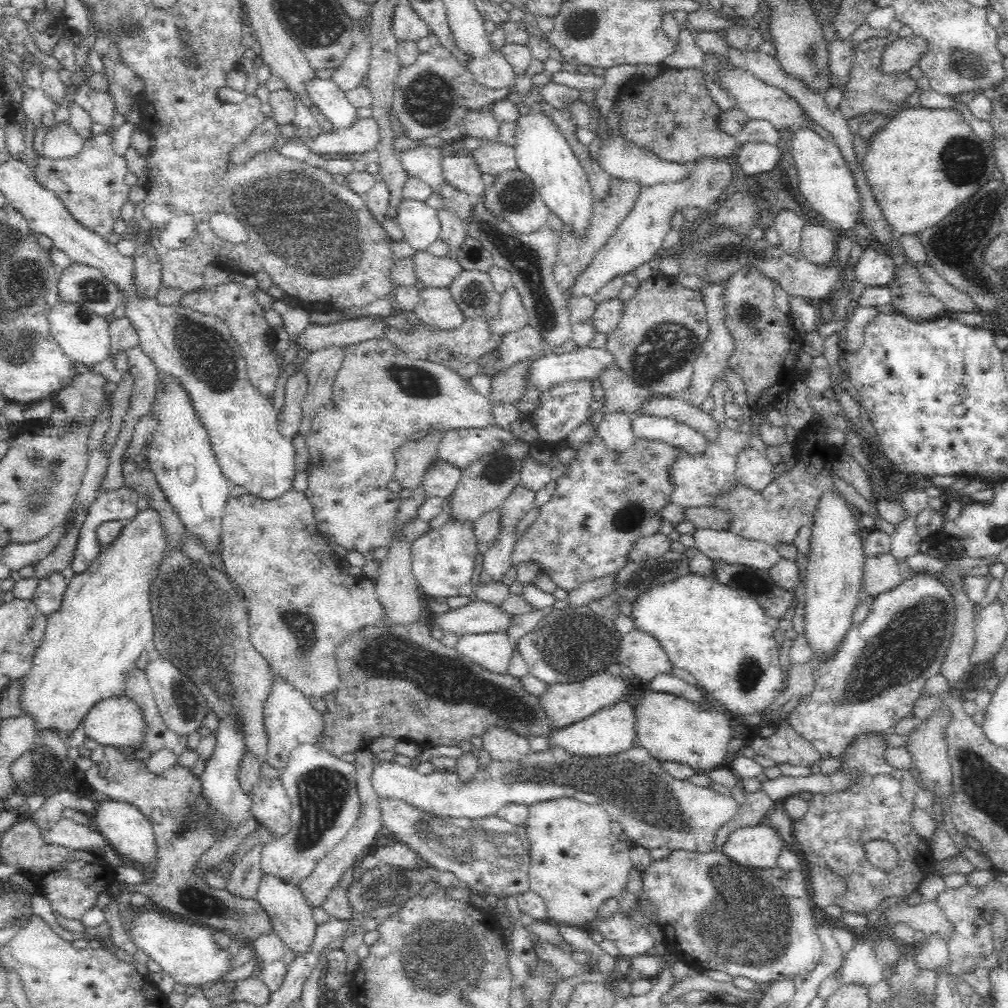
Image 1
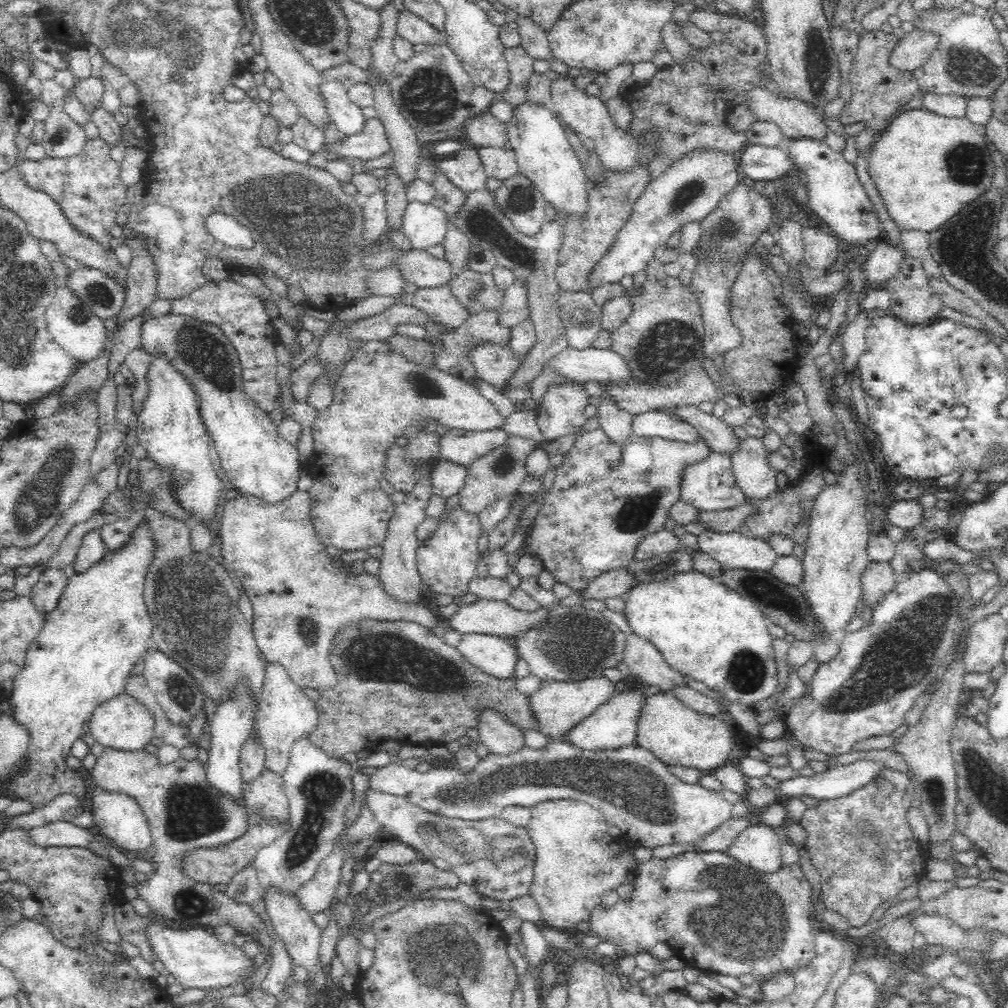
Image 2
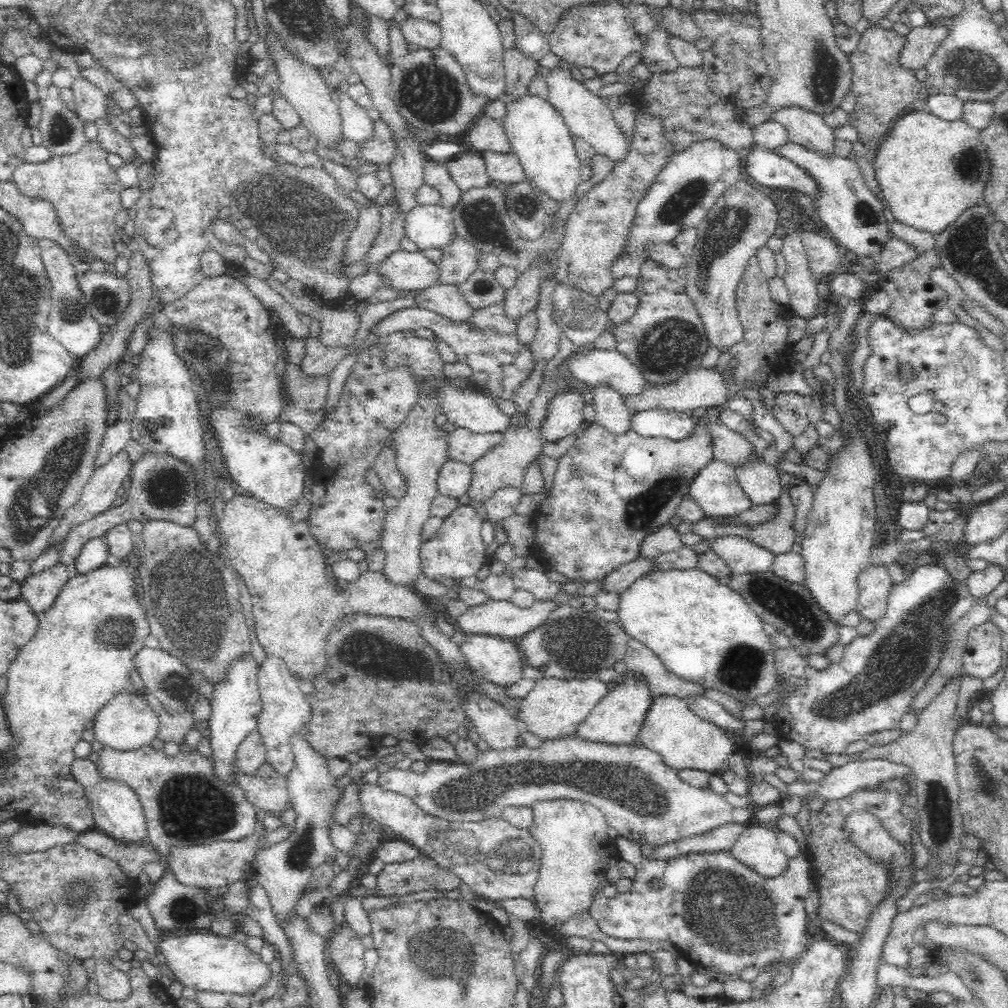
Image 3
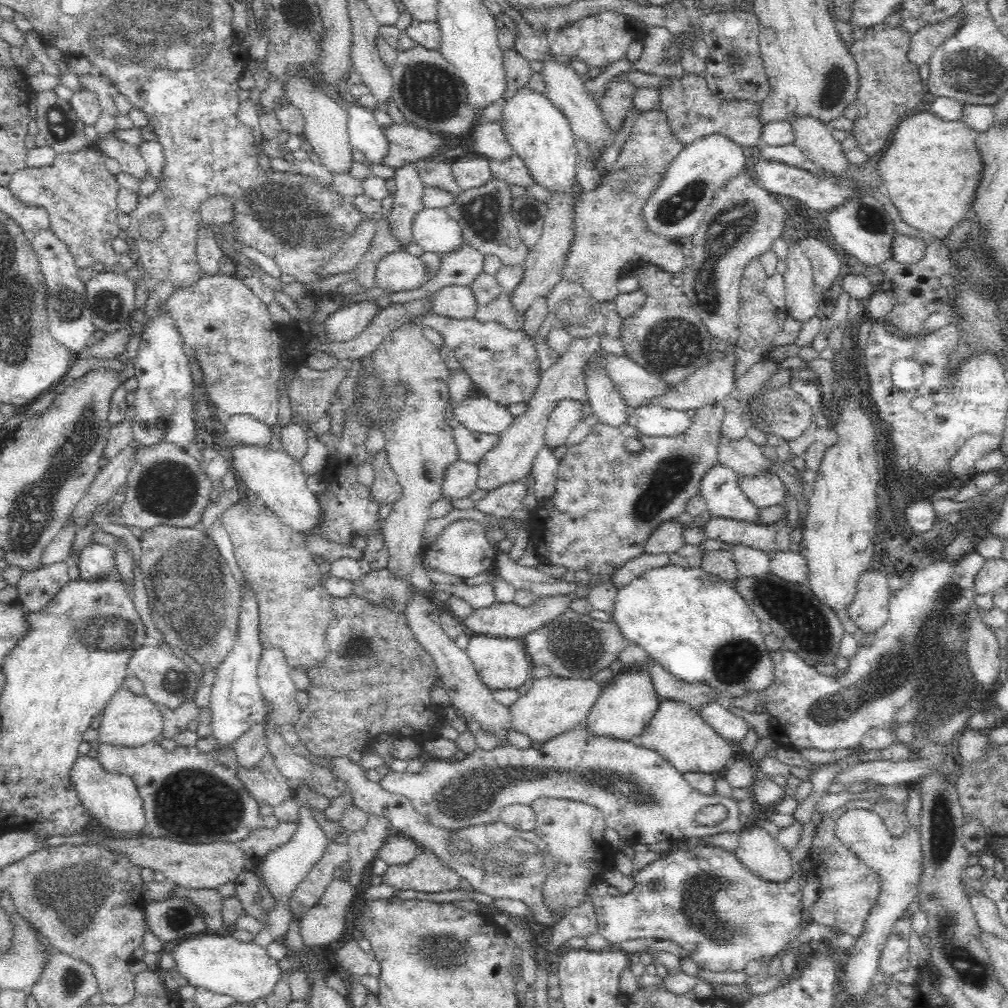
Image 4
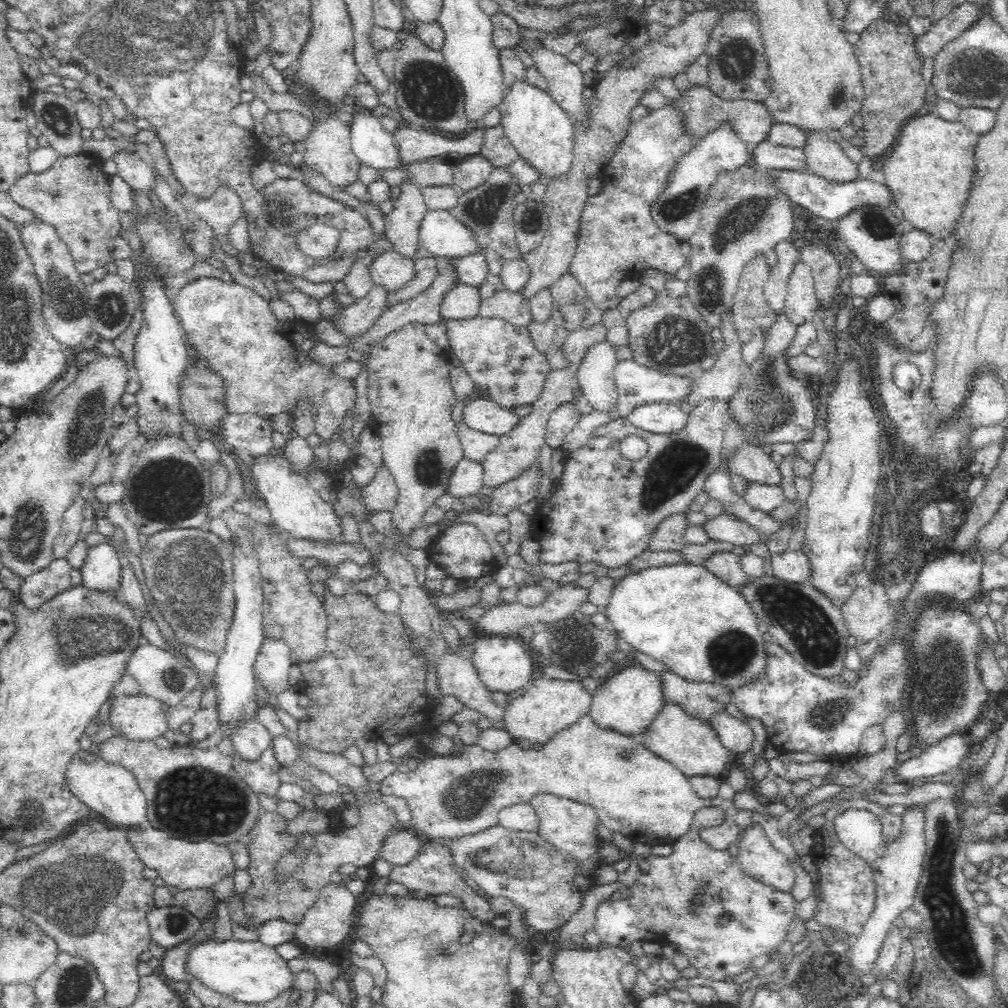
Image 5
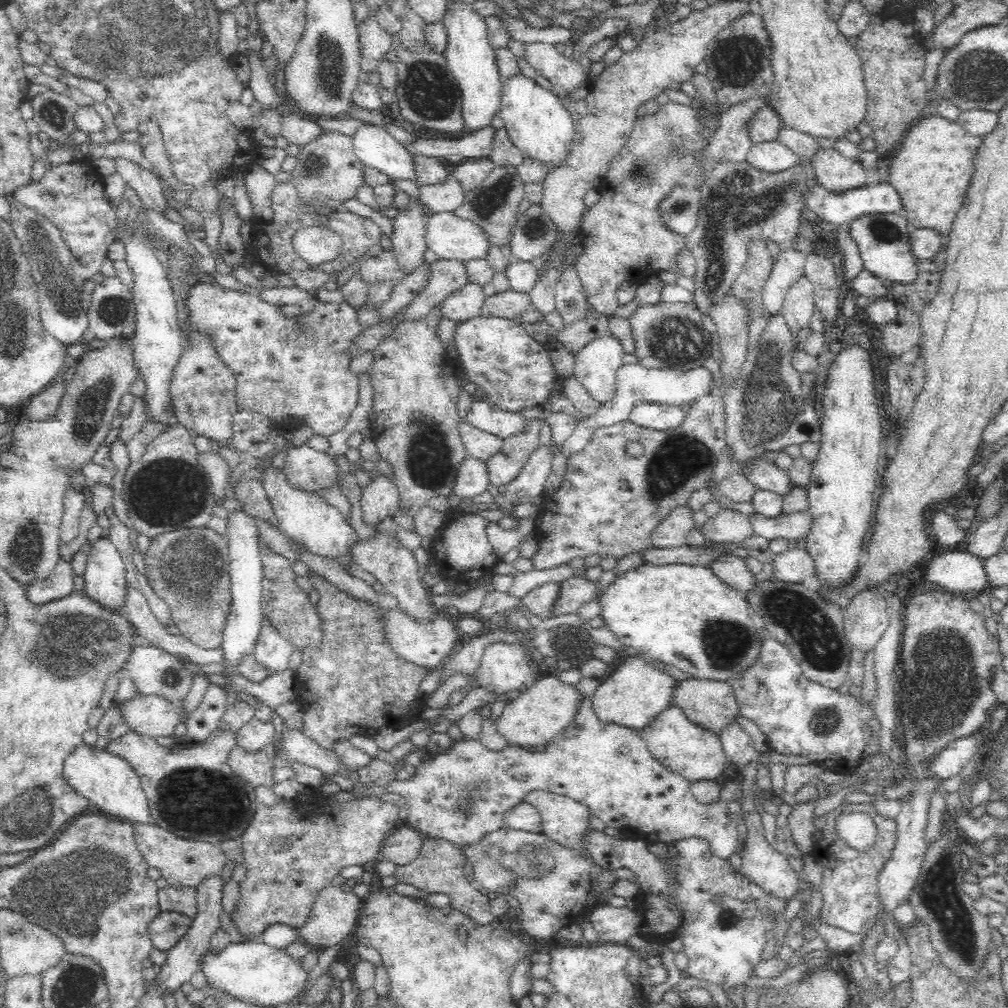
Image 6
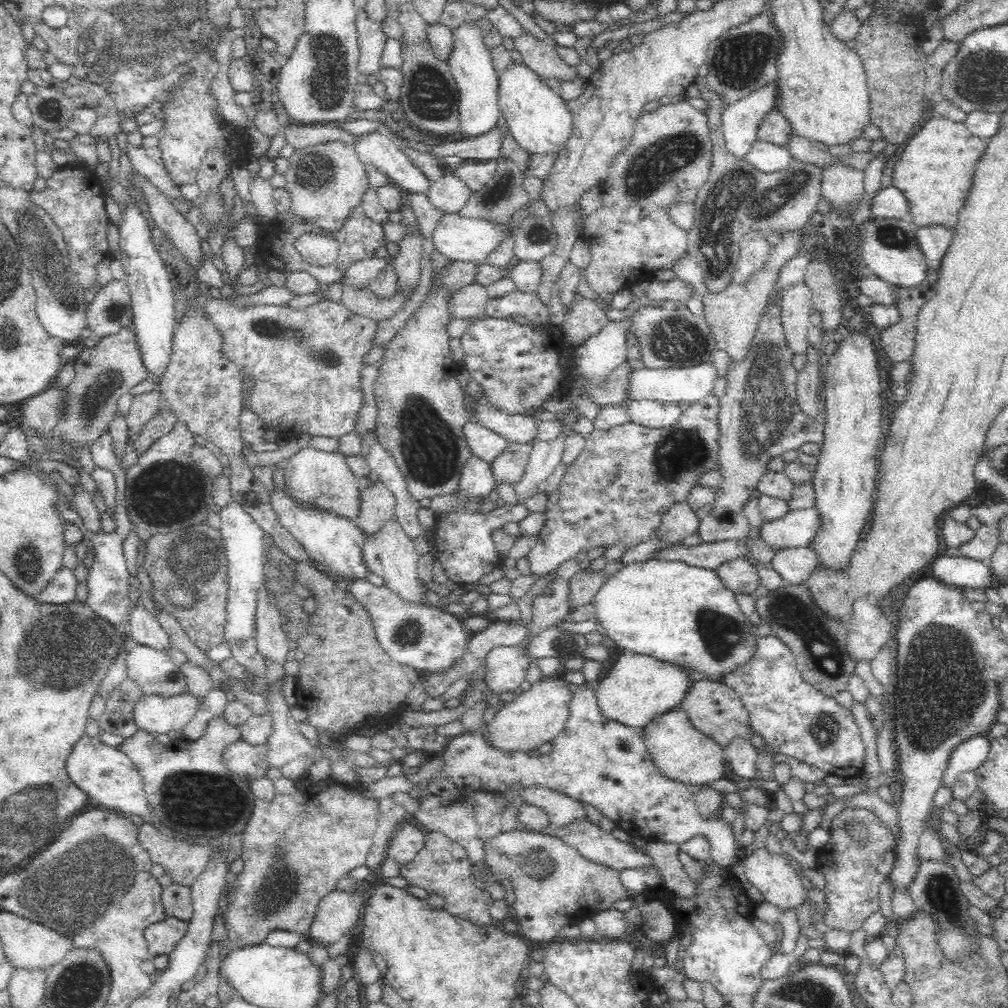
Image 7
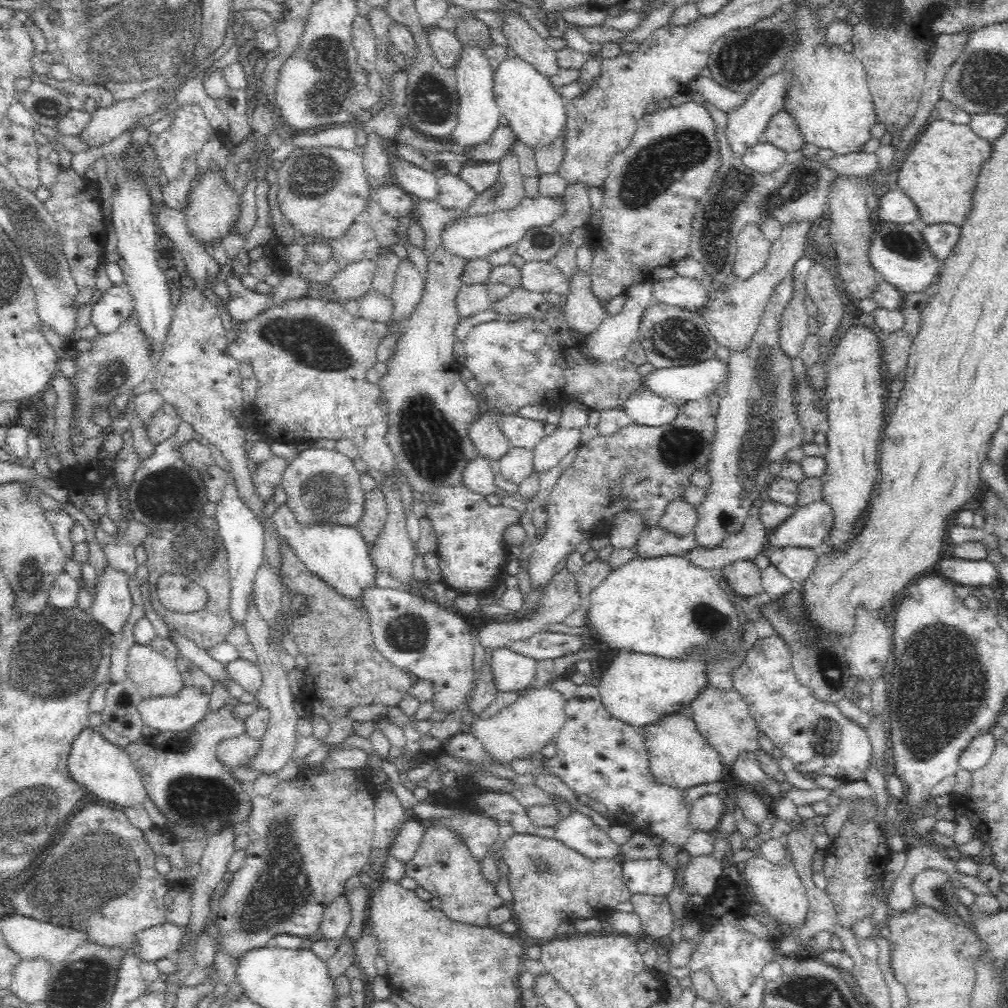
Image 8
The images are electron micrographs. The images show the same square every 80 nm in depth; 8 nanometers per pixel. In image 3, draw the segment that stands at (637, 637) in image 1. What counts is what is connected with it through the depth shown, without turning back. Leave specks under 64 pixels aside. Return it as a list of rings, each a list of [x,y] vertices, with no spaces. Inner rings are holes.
[[[630,638],[623,660],[630,674],[640,675],[648,681],[652,695],[676,696],[684,700],[696,700],[704,697],[703,685],[688,682],[671,672],[662,661],[641,642]]]

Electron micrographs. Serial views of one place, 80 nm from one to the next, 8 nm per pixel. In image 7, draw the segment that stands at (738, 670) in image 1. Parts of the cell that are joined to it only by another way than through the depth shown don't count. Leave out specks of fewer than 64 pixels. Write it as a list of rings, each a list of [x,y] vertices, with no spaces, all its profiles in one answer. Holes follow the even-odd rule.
[[[652,558],[623,565],[617,573],[607,576],[591,603],[598,629],[606,634],[609,645],[618,650],[678,663],[704,676],[723,676],[744,664],[753,655],[755,645],[754,628],[746,622],[735,597],[715,570],[690,566],[680,560]]]

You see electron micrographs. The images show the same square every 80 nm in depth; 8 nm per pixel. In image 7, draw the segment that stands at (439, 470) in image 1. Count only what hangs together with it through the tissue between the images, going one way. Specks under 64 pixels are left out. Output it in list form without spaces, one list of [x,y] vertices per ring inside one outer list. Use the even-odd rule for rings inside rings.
[[[473,455],[464,466],[459,481],[459,491],[468,495],[484,497],[495,490],[497,484],[491,463]]]

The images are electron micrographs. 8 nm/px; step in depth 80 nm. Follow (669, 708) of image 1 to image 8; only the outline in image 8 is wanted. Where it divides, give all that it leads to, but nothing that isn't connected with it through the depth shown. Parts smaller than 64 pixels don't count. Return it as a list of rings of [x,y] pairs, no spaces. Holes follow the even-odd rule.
[[[683,713],[668,716],[640,730],[645,738],[649,769],[655,784],[688,790],[725,778],[726,769],[714,747],[700,734],[694,719]]]

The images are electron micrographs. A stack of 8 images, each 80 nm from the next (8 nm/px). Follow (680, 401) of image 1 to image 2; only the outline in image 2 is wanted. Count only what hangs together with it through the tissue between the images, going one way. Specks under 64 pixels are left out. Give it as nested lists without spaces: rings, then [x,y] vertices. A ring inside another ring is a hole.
[[[696,406],[684,408],[662,408],[665,412],[673,412],[681,416],[706,440],[711,450],[716,454],[728,454],[734,457],[741,452],[743,441],[736,435],[734,429],[726,425],[722,419],[715,418],[712,414],[706,414]]]

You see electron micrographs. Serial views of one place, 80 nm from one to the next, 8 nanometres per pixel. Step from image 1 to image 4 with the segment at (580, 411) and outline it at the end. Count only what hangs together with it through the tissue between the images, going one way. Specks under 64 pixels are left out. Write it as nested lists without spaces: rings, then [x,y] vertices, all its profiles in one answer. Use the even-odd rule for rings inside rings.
[[[562,400],[550,414],[548,425],[545,428],[545,446],[552,449],[564,445],[570,432],[582,420],[583,408],[579,401]]]

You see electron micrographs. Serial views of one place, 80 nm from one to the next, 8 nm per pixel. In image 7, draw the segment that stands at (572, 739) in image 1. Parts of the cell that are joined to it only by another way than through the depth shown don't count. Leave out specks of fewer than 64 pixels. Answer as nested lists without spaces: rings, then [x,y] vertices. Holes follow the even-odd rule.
[[[621,651],[606,676],[600,680],[596,697],[602,713],[623,725],[638,729],[670,710],[680,708],[695,684],[690,669],[678,663],[645,654]]]

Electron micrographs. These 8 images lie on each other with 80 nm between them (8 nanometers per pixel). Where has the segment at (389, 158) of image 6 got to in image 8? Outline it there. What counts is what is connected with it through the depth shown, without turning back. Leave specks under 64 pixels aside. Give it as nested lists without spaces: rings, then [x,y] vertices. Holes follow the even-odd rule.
[[[395,157],[394,173],[396,173],[396,184],[417,199],[436,202],[442,196],[436,172]]]

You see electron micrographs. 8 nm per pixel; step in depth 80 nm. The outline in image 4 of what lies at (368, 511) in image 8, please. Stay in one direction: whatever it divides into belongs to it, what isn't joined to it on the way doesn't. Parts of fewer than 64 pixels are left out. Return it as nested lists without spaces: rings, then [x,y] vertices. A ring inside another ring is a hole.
[[[382,450],[371,461],[375,472],[374,484],[370,486],[370,498],[379,506],[392,504],[402,494],[402,488],[394,477],[394,471],[386,459],[386,453]]]

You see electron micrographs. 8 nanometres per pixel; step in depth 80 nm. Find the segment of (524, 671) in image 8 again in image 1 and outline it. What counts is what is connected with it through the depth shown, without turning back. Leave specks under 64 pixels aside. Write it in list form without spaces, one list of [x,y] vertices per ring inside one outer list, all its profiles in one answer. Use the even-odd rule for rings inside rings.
[[[506,632],[463,634],[455,649],[494,674],[506,674],[514,654],[514,641]]]

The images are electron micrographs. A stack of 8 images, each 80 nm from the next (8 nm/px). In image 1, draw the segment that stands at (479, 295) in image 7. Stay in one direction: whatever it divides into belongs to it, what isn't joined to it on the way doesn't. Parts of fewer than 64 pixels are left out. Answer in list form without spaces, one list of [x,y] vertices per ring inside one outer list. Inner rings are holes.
[[[449,287],[422,288],[418,292],[418,302],[413,311],[426,325],[446,330],[458,328],[466,320]]]

